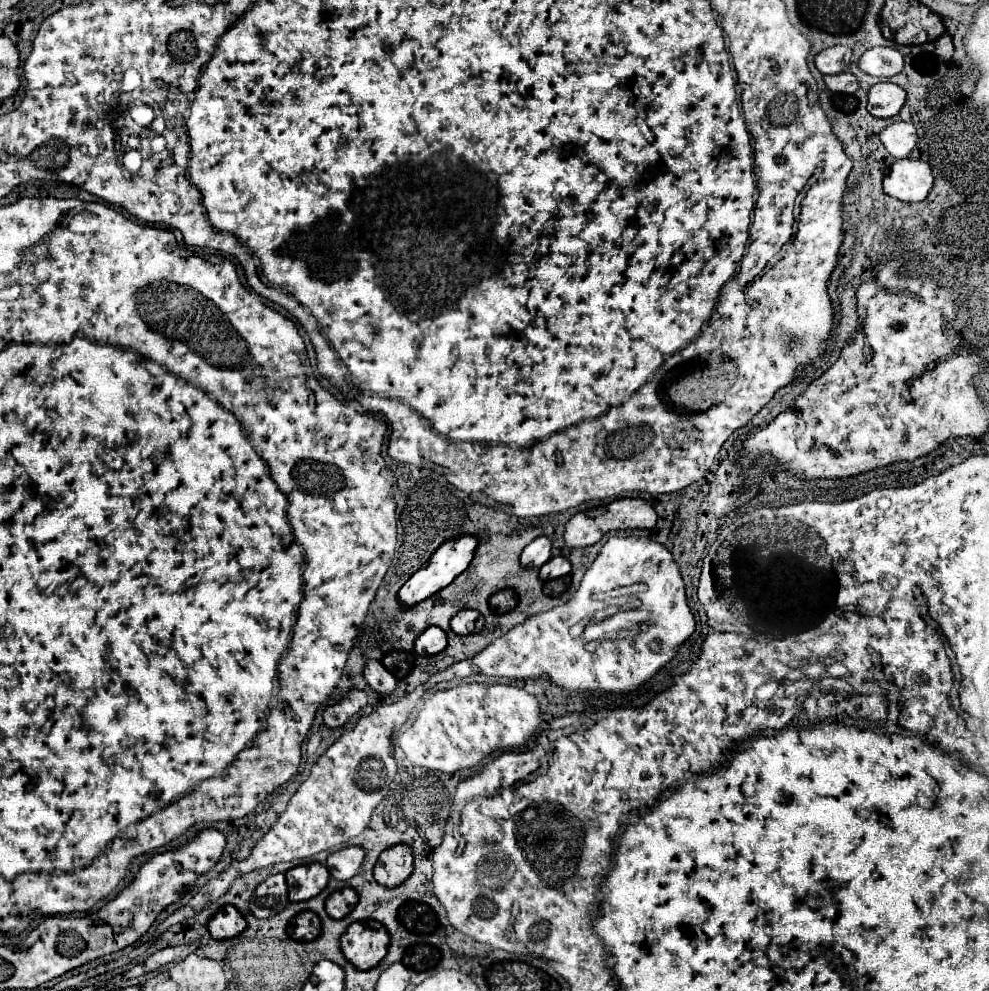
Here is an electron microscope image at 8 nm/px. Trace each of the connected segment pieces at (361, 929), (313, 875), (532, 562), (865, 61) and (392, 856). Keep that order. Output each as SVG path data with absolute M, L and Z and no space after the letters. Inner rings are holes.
M357 921L347 927L341 937L343 955L361 971L375 967L389 949L389 933L387 929L373 921Z
M309 863L293 867L285 873L287 887L289 887L289 901L309 901L317 897L329 883L331 875L325 865Z
M537 537L521 551L519 563L521 567L539 569L543 563L549 561L549 557L551 557L551 541L545 537Z
M871 47L859 59L859 67L875 77L893 77L903 71L903 55L893 47Z
M395 845L381 853L375 865L375 879L383 887L399 887L409 875L413 873L413 855L411 847L407 845Z

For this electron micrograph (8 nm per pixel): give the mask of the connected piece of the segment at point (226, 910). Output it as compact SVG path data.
M225 905L211 917L207 927L213 939L233 939L245 931L247 921L233 905Z

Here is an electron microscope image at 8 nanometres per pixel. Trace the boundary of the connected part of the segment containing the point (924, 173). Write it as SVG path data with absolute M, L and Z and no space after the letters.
M917 159L895 161L883 179L883 191L899 201L923 201L935 185L929 163Z

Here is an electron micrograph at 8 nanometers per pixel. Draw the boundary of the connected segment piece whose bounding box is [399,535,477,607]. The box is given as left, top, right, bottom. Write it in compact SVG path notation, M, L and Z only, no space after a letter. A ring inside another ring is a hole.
M459 535L455 539L449 539L445 545L441 545L431 557L429 561L419 569L415 571L407 581L405 585L399 589L399 603L403 607L415 607L417 603L429 599L431 595L439 593L443 587L447 587L459 573L465 571L465 567L471 563L473 559L473 551L477 547L477 539L471 537L471 535Z

